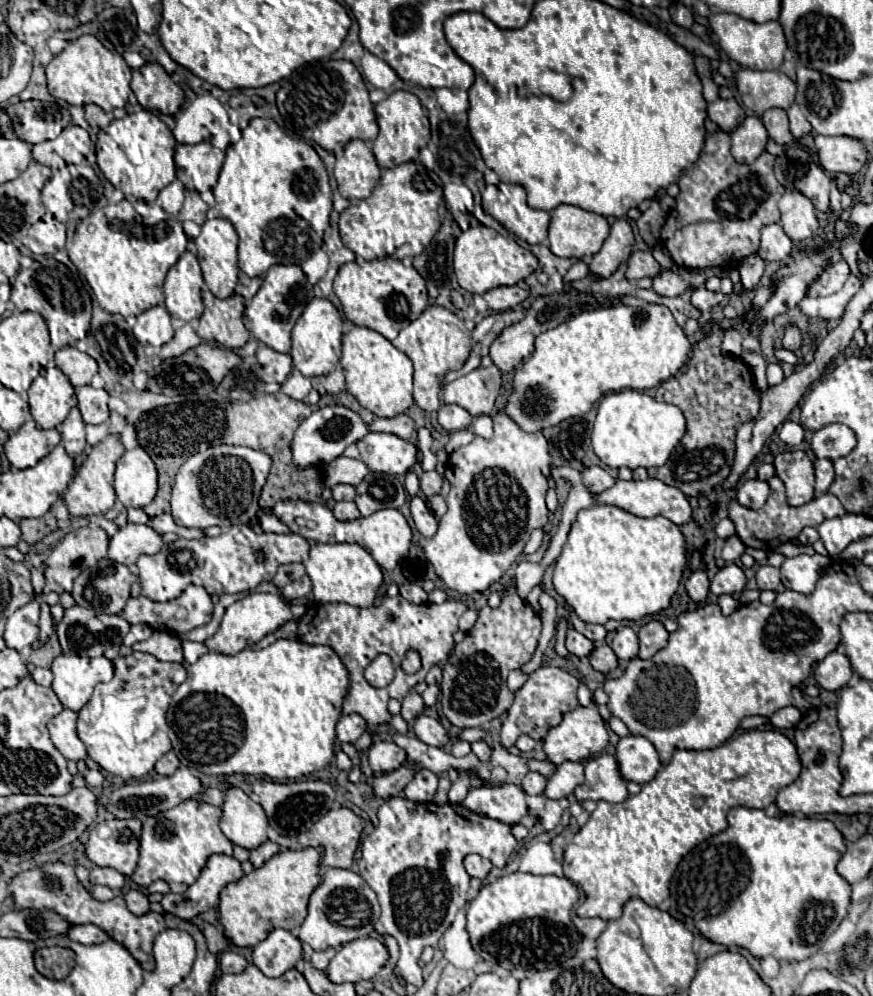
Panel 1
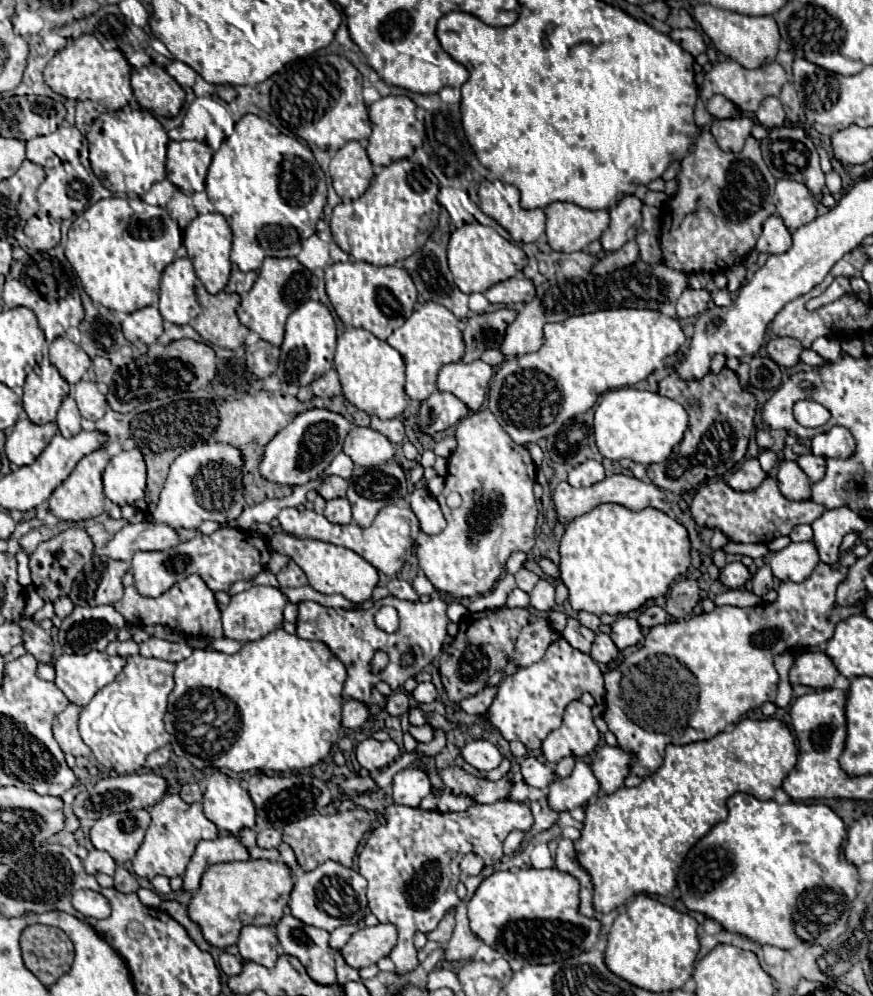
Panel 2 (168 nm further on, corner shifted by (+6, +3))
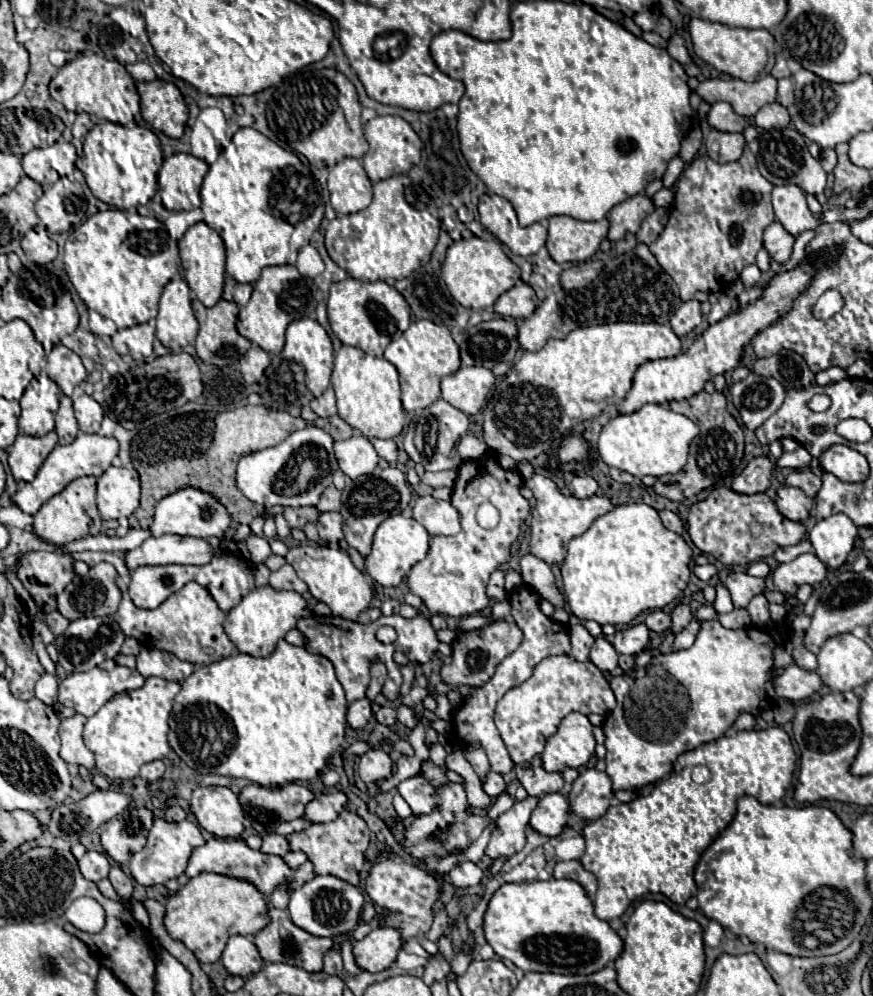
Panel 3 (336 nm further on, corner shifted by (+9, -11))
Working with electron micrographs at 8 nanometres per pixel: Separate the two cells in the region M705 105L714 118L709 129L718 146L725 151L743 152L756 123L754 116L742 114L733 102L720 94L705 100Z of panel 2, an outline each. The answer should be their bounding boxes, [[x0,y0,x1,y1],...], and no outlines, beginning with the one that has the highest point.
[[705,94,742,119],[709,114,755,152]]

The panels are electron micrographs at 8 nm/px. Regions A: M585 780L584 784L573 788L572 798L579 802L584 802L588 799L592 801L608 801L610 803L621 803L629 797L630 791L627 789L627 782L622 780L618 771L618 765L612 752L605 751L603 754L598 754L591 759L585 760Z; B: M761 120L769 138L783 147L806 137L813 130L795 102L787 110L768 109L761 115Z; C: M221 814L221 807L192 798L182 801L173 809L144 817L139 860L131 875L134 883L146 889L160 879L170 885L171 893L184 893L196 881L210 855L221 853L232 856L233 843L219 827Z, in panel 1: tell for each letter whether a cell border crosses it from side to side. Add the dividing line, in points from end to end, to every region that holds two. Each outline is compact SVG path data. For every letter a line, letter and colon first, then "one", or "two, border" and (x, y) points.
A: one
B: two, border (787, 110), (789, 131), (795, 140)
C: one

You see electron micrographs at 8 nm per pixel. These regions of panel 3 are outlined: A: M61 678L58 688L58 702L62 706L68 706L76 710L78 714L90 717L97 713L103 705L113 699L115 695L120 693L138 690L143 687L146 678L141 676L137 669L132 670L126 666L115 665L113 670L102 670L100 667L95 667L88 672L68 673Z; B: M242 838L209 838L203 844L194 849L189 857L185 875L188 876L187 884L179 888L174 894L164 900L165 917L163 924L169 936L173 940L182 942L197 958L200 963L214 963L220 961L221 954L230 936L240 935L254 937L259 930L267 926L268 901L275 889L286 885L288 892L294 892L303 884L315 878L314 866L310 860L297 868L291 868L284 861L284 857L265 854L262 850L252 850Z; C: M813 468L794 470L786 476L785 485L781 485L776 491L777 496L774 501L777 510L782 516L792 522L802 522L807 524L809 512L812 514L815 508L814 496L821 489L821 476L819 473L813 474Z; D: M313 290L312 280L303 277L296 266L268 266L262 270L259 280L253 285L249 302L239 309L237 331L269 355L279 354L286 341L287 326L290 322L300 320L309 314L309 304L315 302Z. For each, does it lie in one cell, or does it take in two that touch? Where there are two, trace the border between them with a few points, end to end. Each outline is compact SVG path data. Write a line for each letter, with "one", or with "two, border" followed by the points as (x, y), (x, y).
A: one
B: two, border (189, 879), (202, 871), (221, 873), (249, 881), (266, 898)
C: two, border (785, 485), (798, 487), (813, 499)
D: one

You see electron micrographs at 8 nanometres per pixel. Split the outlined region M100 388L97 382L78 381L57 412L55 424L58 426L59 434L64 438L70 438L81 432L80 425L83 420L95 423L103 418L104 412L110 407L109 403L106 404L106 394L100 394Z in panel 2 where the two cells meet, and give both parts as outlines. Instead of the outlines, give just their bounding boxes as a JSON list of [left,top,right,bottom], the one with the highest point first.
[[70,380,109,422],[55,394,82,438]]

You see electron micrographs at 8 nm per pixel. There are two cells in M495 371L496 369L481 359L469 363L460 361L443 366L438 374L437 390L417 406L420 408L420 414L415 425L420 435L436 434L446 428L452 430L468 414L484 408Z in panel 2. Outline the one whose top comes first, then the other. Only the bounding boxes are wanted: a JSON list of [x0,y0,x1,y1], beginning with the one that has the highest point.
[[437,359,496,412],[415,389,470,436]]

